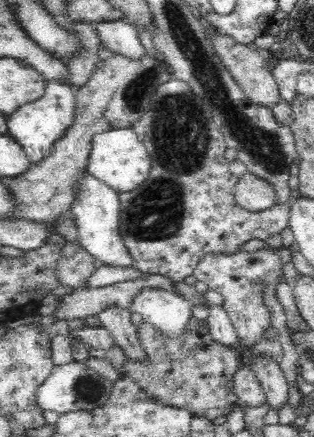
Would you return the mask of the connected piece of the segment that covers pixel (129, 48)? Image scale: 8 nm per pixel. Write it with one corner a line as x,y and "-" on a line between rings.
125,21
106,22
95,25
101,45
129,61
145,59
147,52
141,44
137,31

